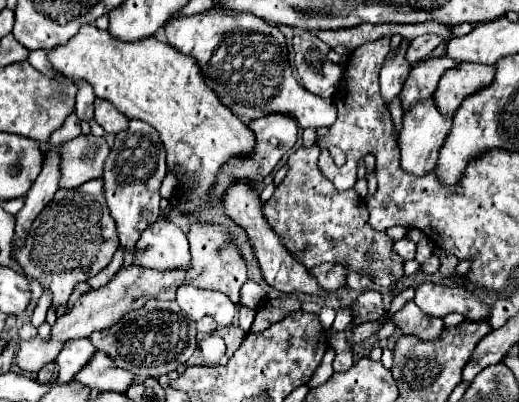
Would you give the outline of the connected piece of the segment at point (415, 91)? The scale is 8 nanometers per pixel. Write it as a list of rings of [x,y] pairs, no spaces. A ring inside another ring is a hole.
[[[442,55],[442,57],[428,57],[426,61],[412,67],[412,71],[404,83],[404,89],[400,93],[402,109],[408,111],[416,103],[432,97],[442,73],[454,65],[458,65],[458,61]]]

